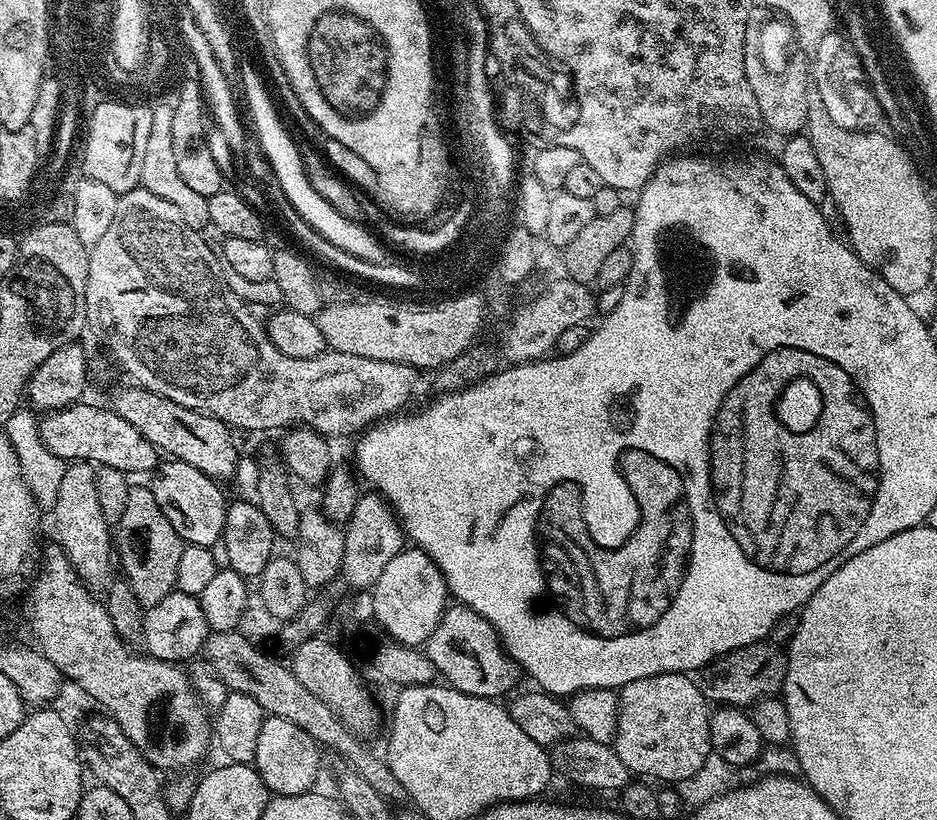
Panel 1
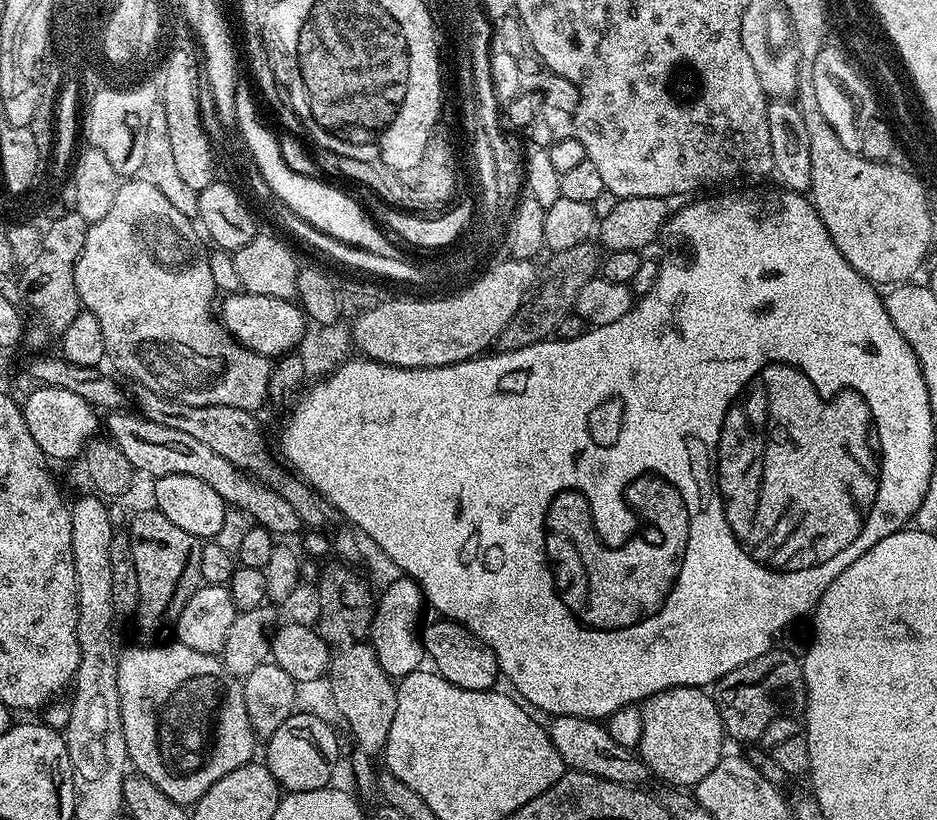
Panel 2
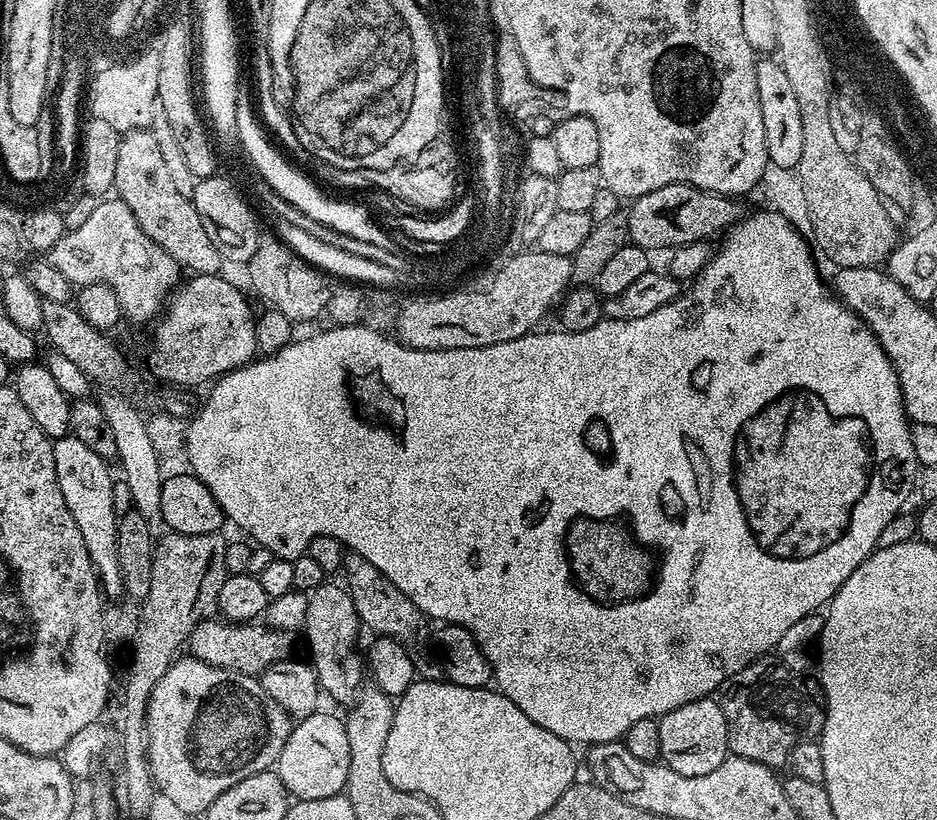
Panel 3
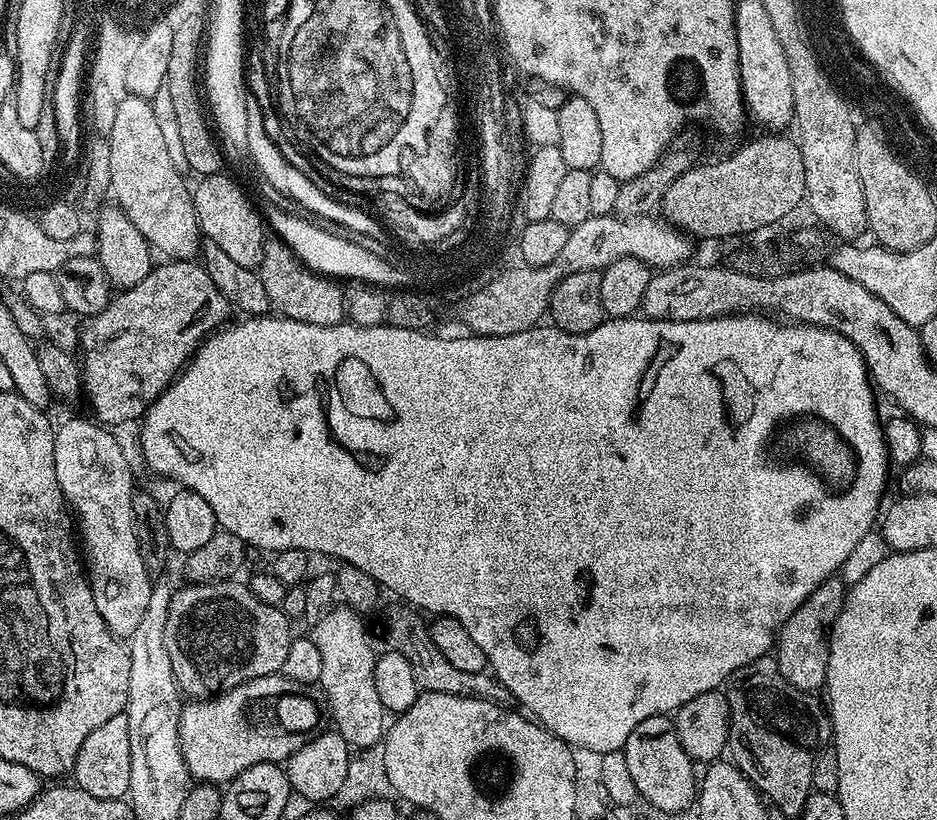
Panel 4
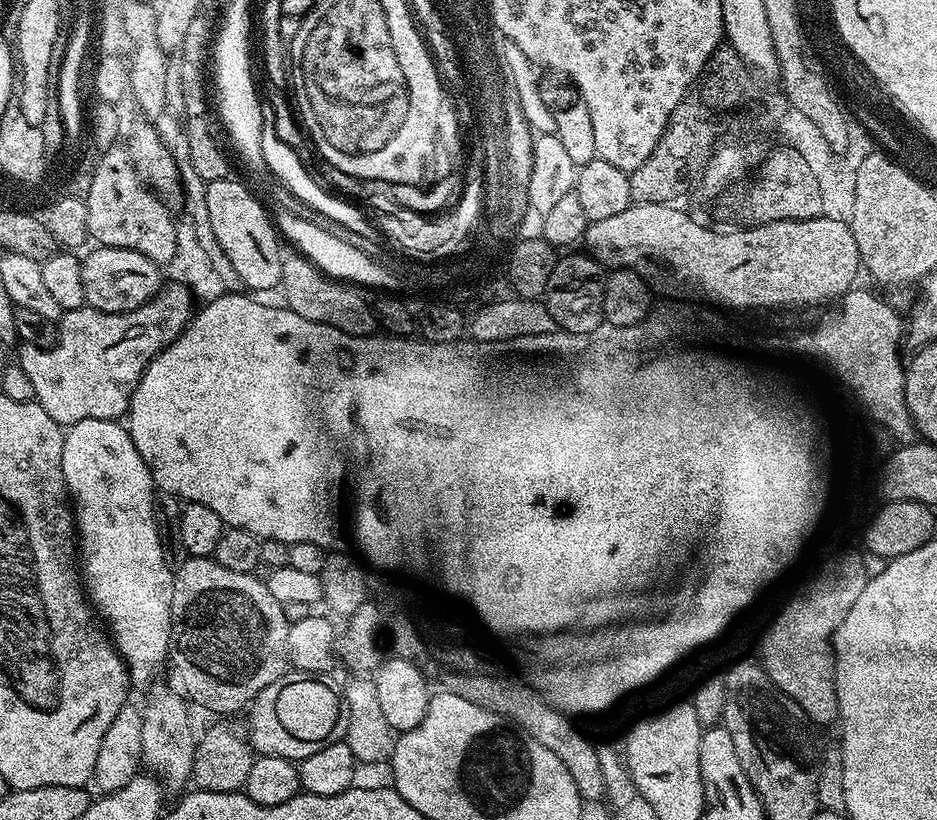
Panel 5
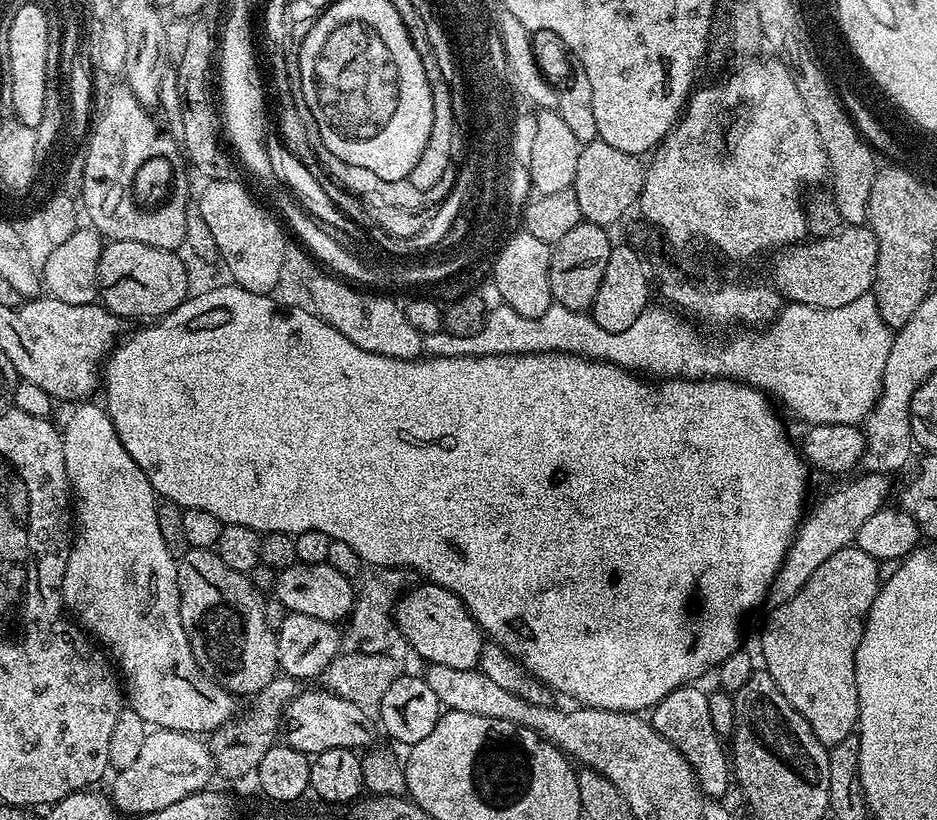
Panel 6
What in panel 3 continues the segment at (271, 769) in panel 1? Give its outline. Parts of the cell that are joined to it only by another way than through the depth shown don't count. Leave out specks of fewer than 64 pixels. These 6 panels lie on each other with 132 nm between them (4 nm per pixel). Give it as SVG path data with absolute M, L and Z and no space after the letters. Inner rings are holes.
M323 710L299 717L293 723L286 744L282 746L282 754L276 759L274 771L282 786L286 786L289 797L296 800L341 795L346 786L346 774L350 774L350 741L346 739L343 719Z

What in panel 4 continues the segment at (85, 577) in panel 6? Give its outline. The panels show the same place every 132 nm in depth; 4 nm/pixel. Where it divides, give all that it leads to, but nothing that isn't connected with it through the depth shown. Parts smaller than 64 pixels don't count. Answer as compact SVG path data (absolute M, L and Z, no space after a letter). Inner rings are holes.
M68 420L61 428L59 425L55 429L54 470L58 474L58 486L62 486L62 494L78 525L78 536L86 557L86 575L94 594L94 606L98 606L102 622L106 622L106 626L116 637L128 638L138 622L142 622L142 614L146 614L146 604L150 602L154 580L148 570L149 561L143 556L145 553L137 531L138 515L132 509L134 487L132 488L132 468L128 465L128 456L124 453L123 446L108 433L111 431L107 427L88 420Z

